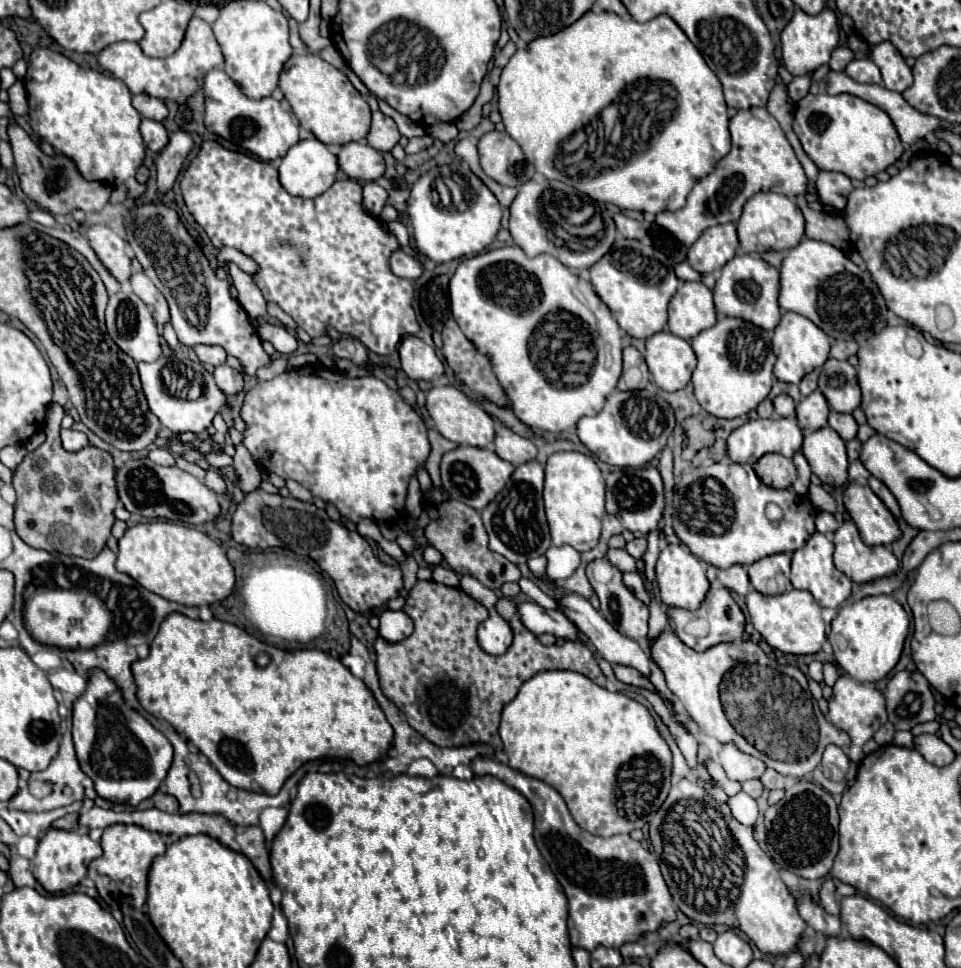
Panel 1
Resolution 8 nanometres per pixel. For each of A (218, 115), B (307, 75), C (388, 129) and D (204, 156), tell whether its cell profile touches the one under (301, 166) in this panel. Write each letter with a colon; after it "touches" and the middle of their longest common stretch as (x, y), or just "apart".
A: touches (287, 151)
B: touches (322, 142)
C: apart
D: touches (297, 195)

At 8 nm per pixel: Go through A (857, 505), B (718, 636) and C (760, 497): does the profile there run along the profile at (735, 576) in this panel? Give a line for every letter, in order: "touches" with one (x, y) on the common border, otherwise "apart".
A: apart
B: touches (724, 586)
C: touches (731, 565)

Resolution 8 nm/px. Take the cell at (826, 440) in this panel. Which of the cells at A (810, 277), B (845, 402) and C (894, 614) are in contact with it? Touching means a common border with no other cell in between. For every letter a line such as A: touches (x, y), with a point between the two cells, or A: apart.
A: apart
B: apart
C: apart

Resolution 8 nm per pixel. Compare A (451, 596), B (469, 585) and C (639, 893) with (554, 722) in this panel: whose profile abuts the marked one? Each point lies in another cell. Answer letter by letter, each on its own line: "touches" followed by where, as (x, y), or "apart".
A: touches (528, 679)
B: apart
C: touches (565, 803)

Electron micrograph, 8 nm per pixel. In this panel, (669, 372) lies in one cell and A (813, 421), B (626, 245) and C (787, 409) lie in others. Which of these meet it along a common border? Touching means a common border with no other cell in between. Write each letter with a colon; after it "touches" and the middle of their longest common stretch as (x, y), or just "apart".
A: apart
B: touches (655, 333)
C: apart

